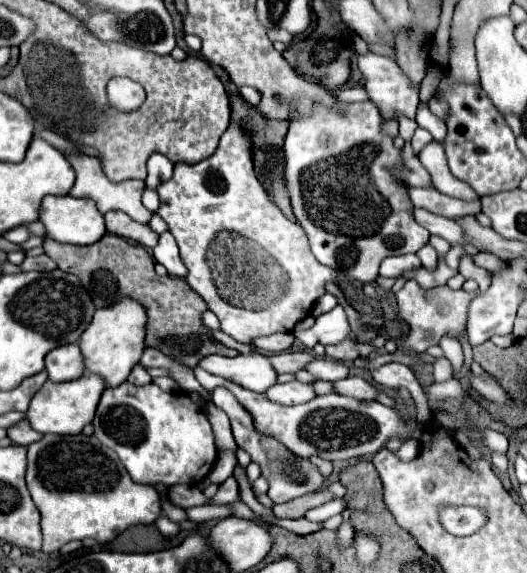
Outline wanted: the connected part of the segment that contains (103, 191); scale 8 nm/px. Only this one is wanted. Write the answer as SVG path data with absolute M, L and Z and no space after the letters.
M65 153L65 157L69 159L71 167L75 169L75 185L71 187L69 195L71 197L83 197L83 199L91 199L95 201L97 209L105 213L105 209L119 209L123 213L127 213L131 219L139 221L139 223L149 223L151 219L151 211L147 211L141 203L141 193L145 191L145 183L143 181L121 181L121 183L113 183L107 179L107 175L101 169L99 159L95 157L87 157L87 155L79 155L79 153Z

